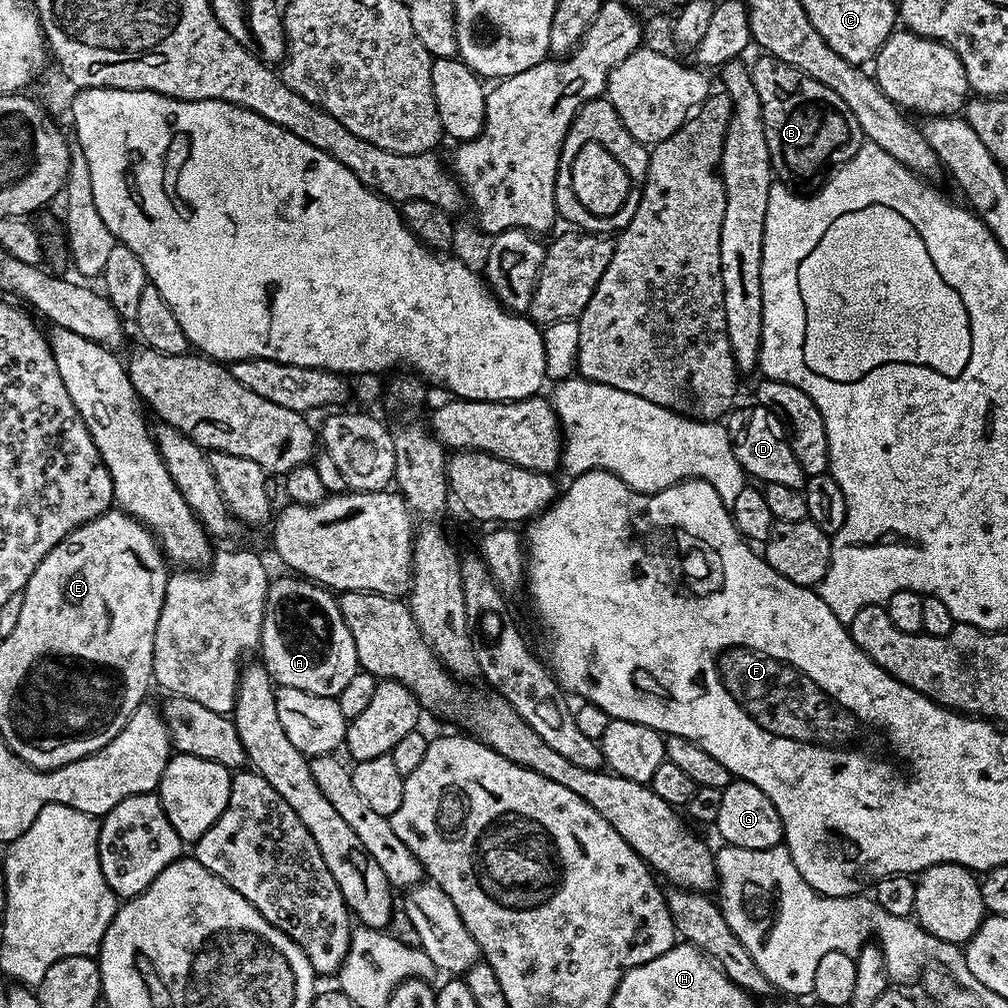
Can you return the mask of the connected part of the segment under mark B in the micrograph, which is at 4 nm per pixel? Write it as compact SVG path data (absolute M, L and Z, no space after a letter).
M760 54L756 61L751 61L750 67L754 90L758 90L758 98L762 102L766 146L770 146L772 171L781 181L792 186L812 184L816 179L819 181L825 174L840 168L850 158L854 158L854 154L858 154L860 145L866 140L863 131L854 114L850 112L850 106L842 102L842 98L838 98L838 94L834 94L830 86L822 86L822 82L810 78L810 74L798 70L793 64L787 64L767 54Z

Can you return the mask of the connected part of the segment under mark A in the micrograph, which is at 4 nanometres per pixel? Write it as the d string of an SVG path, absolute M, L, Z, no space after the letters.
M284 574L288 576L280 576L271 581L268 585L268 597L264 603L264 621L262 622L262 634L260 635L259 655L262 657L264 669L270 673L273 681L281 688L293 688L294 690L306 690L315 696L337 697L340 691L350 683L350 678L354 678L354 674L358 670L358 661L356 658L356 643L350 634L350 630L346 626L346 622L342 618L342 610L340 609L339 599L329 589L307 579L301 578L296 574Z

